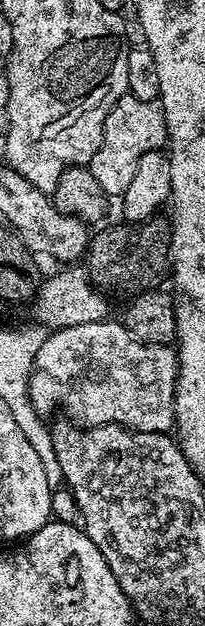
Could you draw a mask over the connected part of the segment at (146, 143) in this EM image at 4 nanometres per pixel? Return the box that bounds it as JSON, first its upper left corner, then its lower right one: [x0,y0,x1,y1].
[90,95,168,198]

